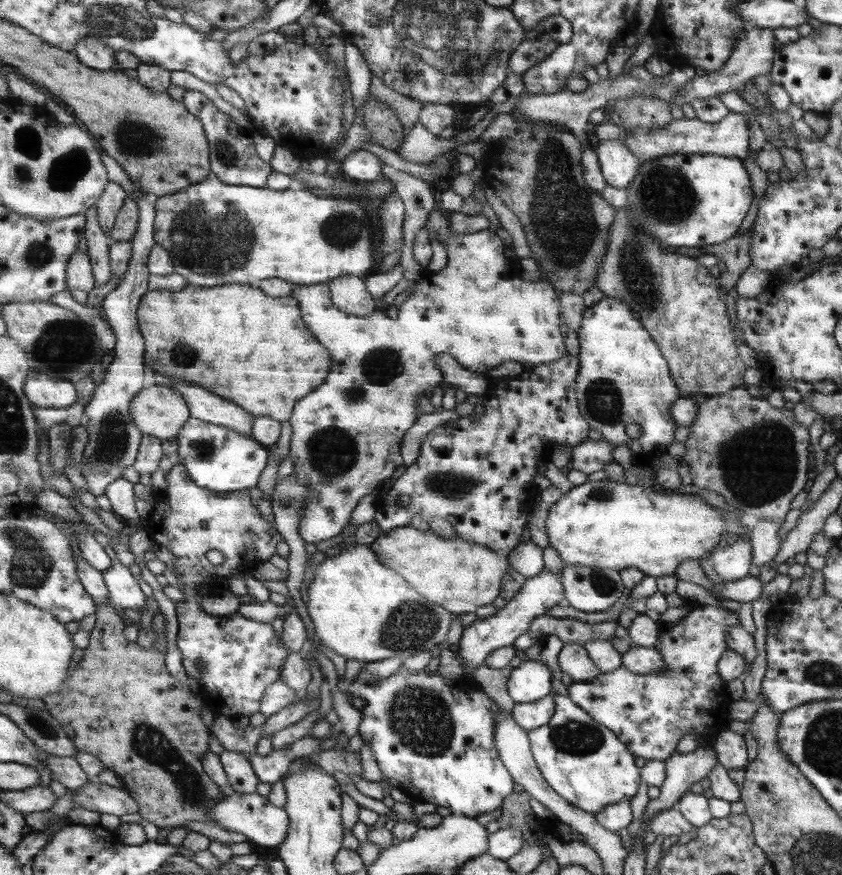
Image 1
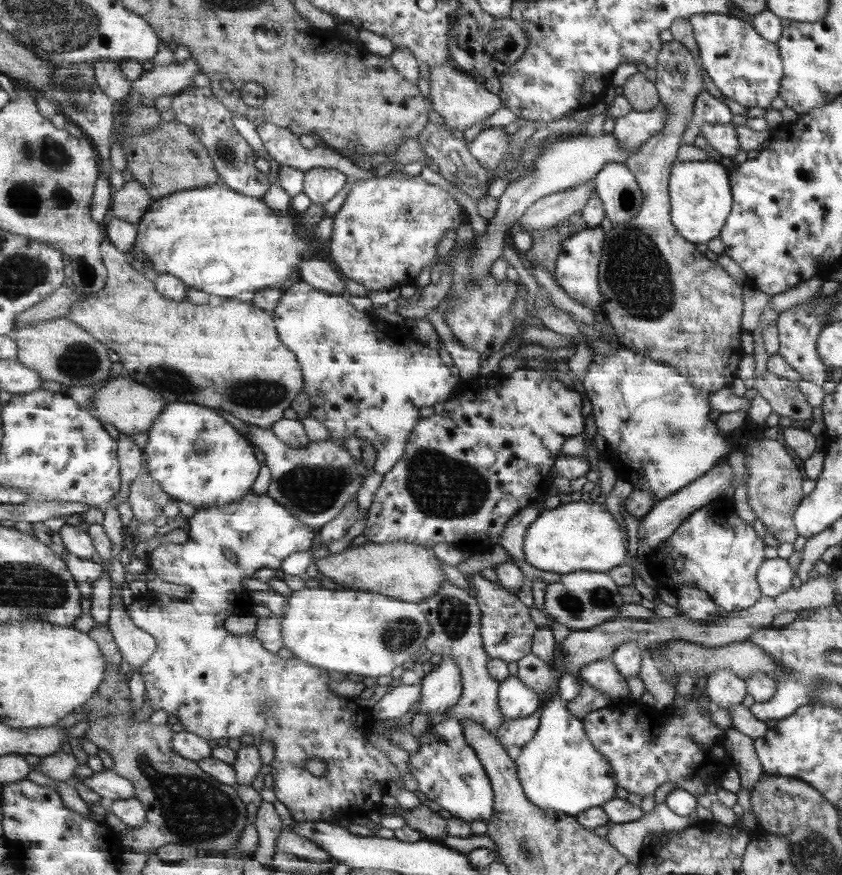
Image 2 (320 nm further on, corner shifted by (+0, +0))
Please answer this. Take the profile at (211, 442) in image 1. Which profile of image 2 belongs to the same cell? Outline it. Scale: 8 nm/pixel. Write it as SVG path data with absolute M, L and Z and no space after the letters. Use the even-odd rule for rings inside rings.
M187 401L171 403L151 425L148 432L147 454L148 470L171 498L192 505L196 511L211 507L225 507L247 498L258 480L261 462L257 460L254 446L241 436L233 426L225 421L221 413L200 404Z

